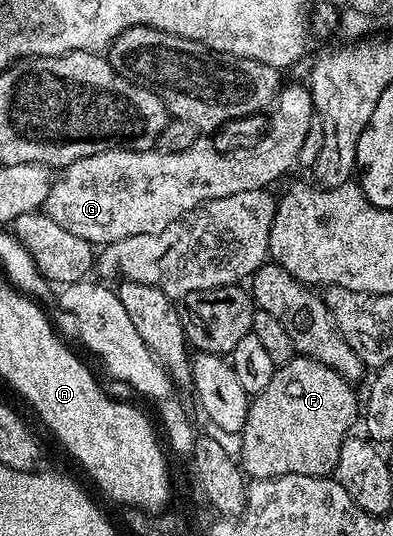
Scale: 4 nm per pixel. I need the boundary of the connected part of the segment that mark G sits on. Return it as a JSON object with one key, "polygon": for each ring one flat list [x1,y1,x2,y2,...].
{"polygon":[[295,84,299,86,284,85,280,89,278,98,273,103,273,109,270,111,271,123,267,126,267,135,259,138,255,142,255,147,239,146,236,150,227,150,222,154,213,143,210,137,200,136,193,144,189,144,189,148,184,150,160,150,152,148,149,150,110,150,109,152,97,152,93,156,85,156,81,160,77,160,73,164,62,167,58,171,57,177,52,181,49,196,43,202,42,209,53,220,57,220,57,224,61,224,61,228,69,228,69,232,73,232,73,236,81,236,85,241,92,244,106,244,108,242,116,242,117,240,125,240,129,236,141,236,142,234,156,234,165,228,169,228,171,222,177,222,180,218,184,218,188,212,200,206,202,202,209,200,217,200,225,196,233,196,237,192,253,192,254,190,265,190,274,187,274,182,278,178,283,178,291,169,296,169,299,153,301,152,301,144,305,144,305,136,309,132,309,124,313,120,315,114,315,105,311,102,311,92,306,85]]}

